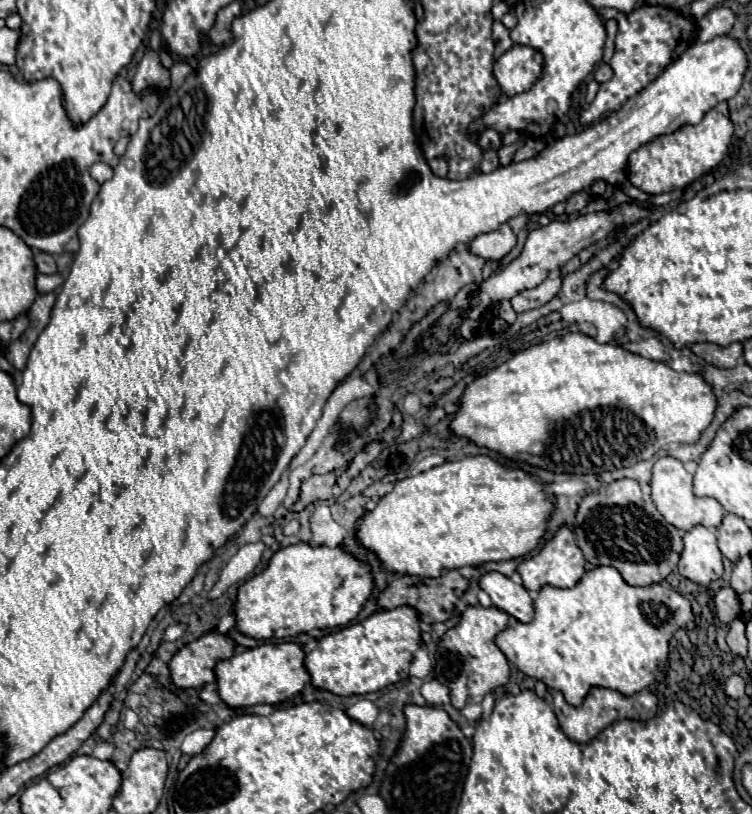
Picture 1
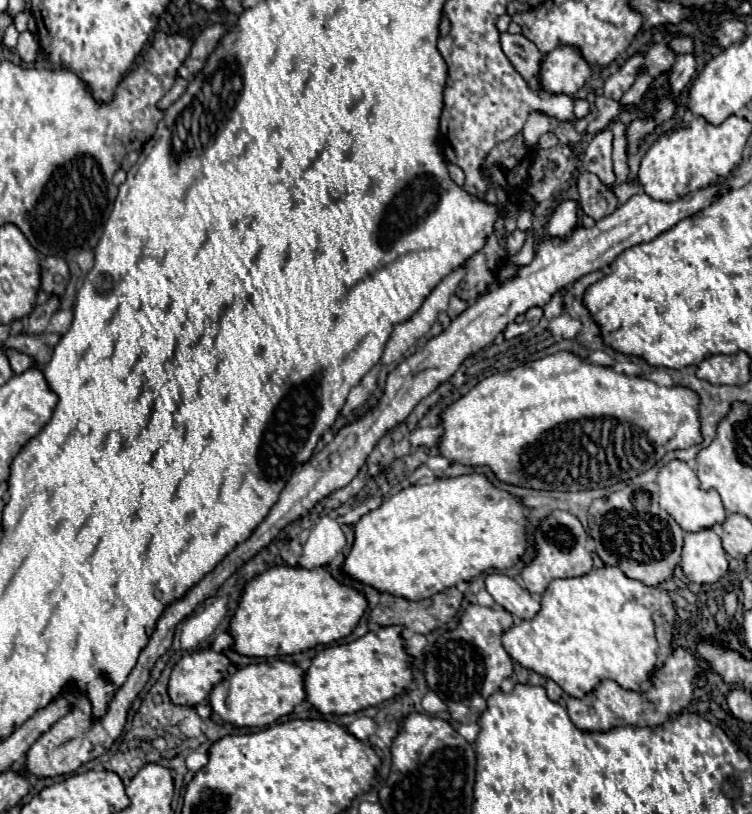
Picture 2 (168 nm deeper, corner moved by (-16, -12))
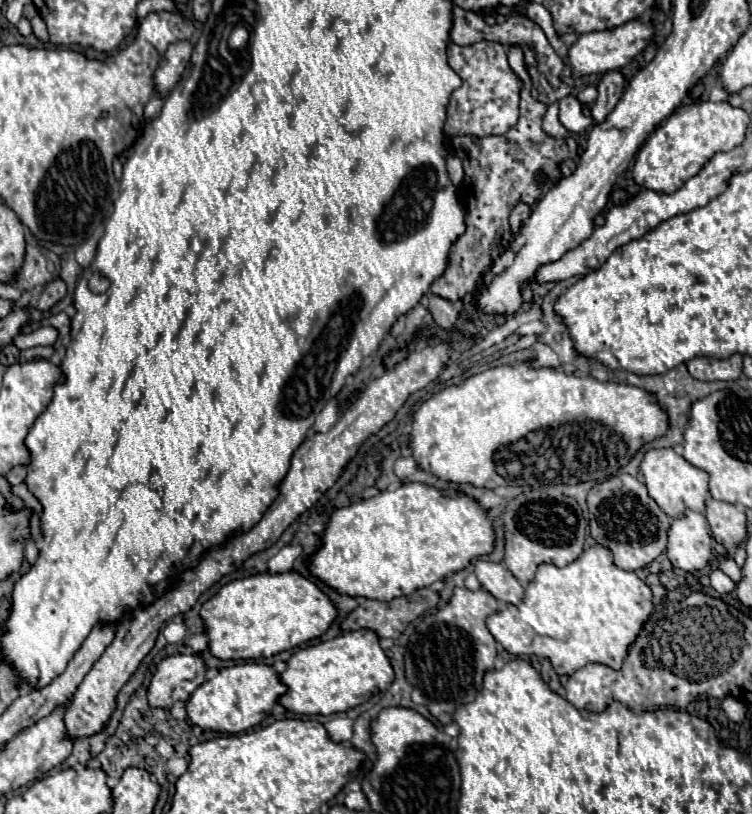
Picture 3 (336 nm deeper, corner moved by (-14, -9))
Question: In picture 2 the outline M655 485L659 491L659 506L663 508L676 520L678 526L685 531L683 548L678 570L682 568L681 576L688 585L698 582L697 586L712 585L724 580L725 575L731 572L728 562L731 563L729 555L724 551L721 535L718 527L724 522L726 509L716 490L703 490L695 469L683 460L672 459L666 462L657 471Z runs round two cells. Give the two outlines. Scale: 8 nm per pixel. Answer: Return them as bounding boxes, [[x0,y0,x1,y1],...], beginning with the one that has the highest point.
[[655,459,726,532],[678,527,731,587]]

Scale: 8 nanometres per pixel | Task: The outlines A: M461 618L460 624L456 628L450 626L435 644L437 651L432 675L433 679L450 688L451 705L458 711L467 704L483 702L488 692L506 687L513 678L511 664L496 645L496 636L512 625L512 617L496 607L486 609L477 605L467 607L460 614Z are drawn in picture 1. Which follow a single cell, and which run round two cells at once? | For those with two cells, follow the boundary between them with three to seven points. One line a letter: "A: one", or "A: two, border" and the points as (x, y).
A: one

